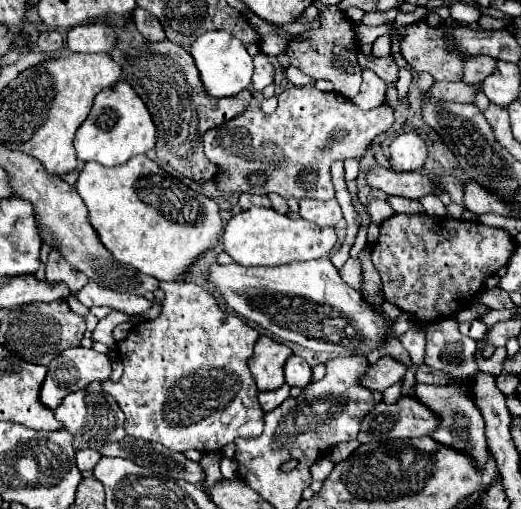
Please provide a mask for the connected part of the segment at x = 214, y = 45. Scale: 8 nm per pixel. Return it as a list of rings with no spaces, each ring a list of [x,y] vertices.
[[[224,30],[204,32],[190,46],[190,54],[196,60],[202,84],[204,84],[204,88],[210,96],[218,96],[218,98],[234,96],[250,84],[250,78],[252,78],[252,72],[254,72],[252,56],[246,52],[244,44],[240,40],[236,40],[236,36],[232,36]]]

